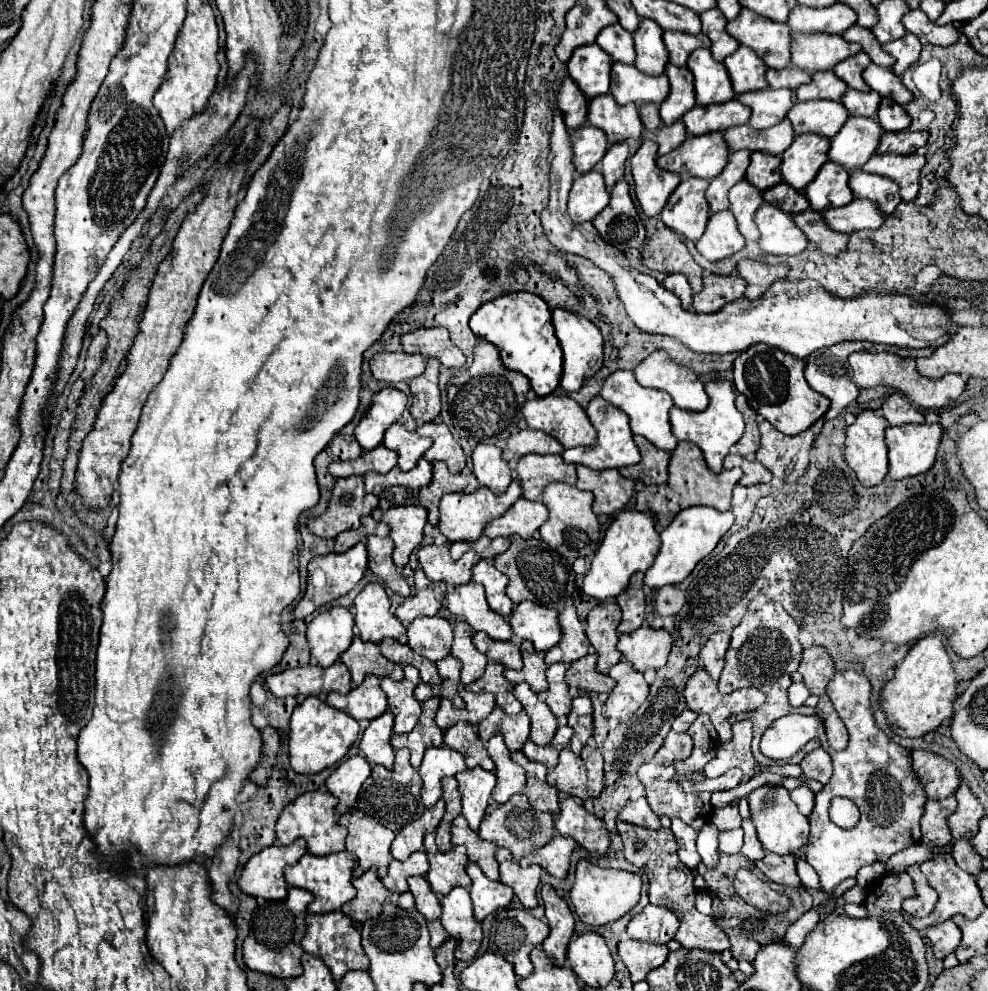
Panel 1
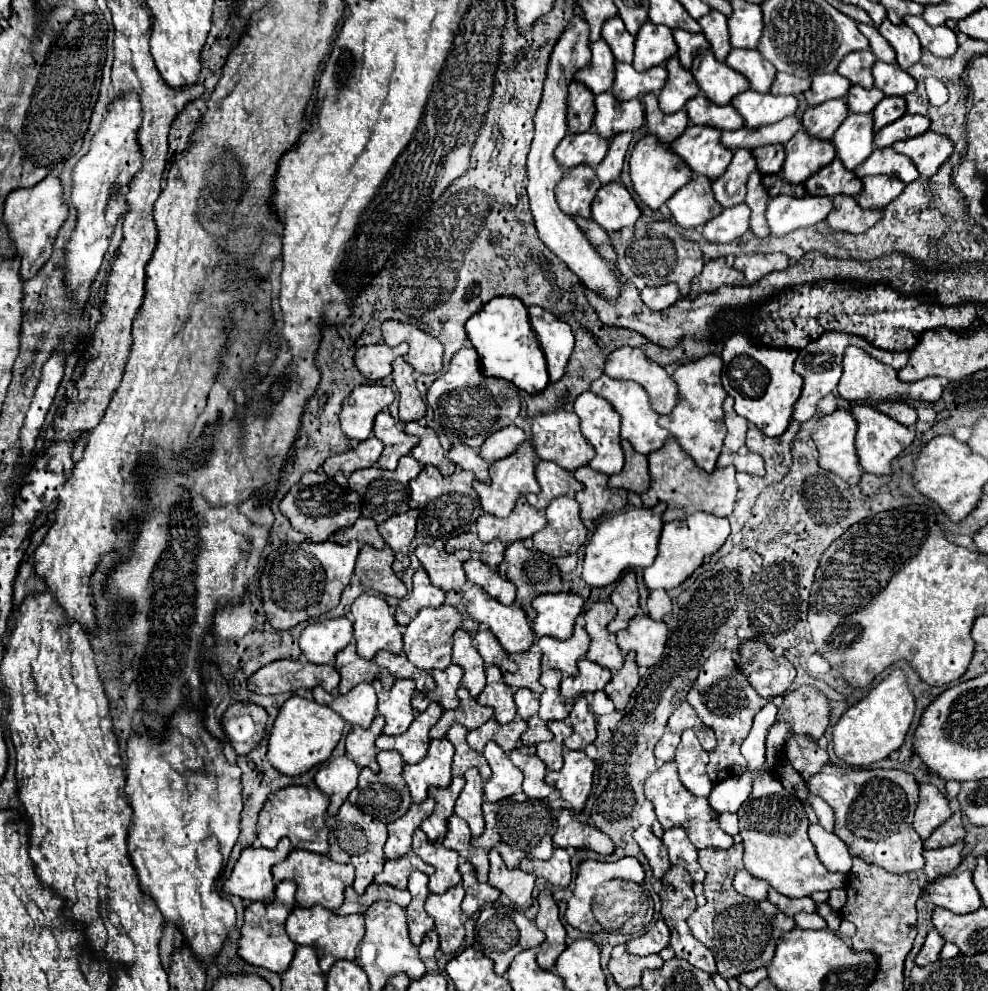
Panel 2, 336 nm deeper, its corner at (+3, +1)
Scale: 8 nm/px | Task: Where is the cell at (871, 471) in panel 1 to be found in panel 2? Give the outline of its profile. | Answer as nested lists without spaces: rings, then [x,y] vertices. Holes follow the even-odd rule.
[[[836,410],[824,416],[812,436],[818,448],[820,468],[834,472],[848,484],[858,484],[862,468],[858,462],[856,446],[856,420],[848,410]]]

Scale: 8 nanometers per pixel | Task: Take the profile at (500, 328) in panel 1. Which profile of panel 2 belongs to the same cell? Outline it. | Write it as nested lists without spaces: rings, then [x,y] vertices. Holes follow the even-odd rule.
[[[500,296],[484,304],[484,308],[466,322],[466,334],[480,356],[480,364],[484,368],[482,372],[486,376],[504,378],[528,394],[538,394],[546,388],[548,368],[544,352],[540,348],[536,332],[530,326],[528,308],[518,298]]]

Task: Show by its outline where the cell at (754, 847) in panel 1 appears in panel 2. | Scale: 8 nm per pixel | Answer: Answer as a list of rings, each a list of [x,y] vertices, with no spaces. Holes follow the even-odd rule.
[[[742,868],[734,876],[734,888],[736,888],[736,892],[740,892],[748,898],[764,900],[770,884],[766,884],[766,880],[758,880],[756,876],[750,876],[750,872],[746,872],[746,868]]]

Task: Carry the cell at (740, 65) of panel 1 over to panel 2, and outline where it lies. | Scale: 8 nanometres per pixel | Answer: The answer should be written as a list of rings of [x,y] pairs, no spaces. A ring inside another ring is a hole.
[[[732,48],[726,58],[726,64],[732,70],[738,70],[740,74],[744,74],[750,82],[750,88],[756,92],[768,92],[776,76],[776,68],[770,62],[766,62],[758,50]]]

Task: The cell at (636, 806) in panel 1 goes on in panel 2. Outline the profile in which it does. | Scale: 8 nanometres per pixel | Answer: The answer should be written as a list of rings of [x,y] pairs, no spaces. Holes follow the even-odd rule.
[[[650,826],[636,828],[634,840],[642,848],[642,852],[646,854],[648,864],[650,864],[654,876],[656,878],[662,878],[664,872],[670,868],[670,860],[668,860],[668,852],[666,852],[664,842],[652,834],[652,828]]]

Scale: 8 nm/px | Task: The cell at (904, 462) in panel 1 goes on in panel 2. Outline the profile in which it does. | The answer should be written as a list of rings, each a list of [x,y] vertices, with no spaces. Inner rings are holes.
[[[858,404],[852,408],[852,414],[858,422],[858,434],[856,434],[856,452],[860,458],[860,466],[868,474],[876,476],[888,476],[892,474],[892,462],[902,454],[904,448],[908,448],[914,440],[914,430],[892,420],[890,416],[874,410],[868,404]]]

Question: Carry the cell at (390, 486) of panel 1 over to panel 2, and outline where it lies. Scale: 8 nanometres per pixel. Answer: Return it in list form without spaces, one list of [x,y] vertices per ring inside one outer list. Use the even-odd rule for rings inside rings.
[[[410,454],[404,456],[398,464],[398,468],[394,472],[388,472],[380,466],[372,466],[372,468],[366,468],[366,470],[356,470],[350,478],[348,478],[348,484],[352,490],[356,490],[360,496],[362,496],[362,516],[364,518],[374,518],[378,524],[388,520],[390,516],[396,516],[396,514],[402,514],[406,512],[410,506],[408,506],[408,494],[410,494],[410,486],[408,482],[418,476],[418,472],[422,470],[422,466],[418,464],[418,460],[414,460]]]

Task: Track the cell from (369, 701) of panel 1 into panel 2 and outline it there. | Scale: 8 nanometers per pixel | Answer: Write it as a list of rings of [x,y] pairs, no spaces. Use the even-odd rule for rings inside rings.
[[[362,682],[354,686],[348,694],[334,696],[330,708],[338,712],[346,722],[368,728],[377,711],[377,695],[374,686],[368,682]]]

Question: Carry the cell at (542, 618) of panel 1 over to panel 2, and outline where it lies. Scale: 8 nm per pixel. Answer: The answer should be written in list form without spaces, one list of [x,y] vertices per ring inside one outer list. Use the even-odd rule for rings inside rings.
[[[542,594],[532,602],[536,618],[532,630],[536,638],[552,636],[566,640],[572,636],[574,620],[582,612],[584,600],[576,594]]]

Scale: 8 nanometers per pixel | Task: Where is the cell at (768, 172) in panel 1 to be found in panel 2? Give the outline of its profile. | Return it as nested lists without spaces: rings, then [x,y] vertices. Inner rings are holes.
[[[782,144],[760,146],[760,148],[752,150],[752,156],[758,162],[760,174],[776,174],[776,172],[780,172],[780,168],[784,164],[784,146]]]

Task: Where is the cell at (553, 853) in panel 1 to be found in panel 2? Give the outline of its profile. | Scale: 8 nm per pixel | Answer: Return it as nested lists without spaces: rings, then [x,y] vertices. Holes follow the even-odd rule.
[[[556,848],[550,860],[534,860],[534,874],[546,878],[548,882],[566,888],[572,882],[572,868],[570,868],[570,858],[566,850]]]

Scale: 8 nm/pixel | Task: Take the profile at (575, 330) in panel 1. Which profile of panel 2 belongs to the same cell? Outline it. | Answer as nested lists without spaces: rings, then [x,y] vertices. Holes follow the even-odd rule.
[[[530,306],[528,312],[530,312],[530,324],[540,340],[540,346],[548,362],[550,380],[556,382],[566,374],[568,360],[574,352],[574,334],[568,322],[550,314],[546,308]]]

